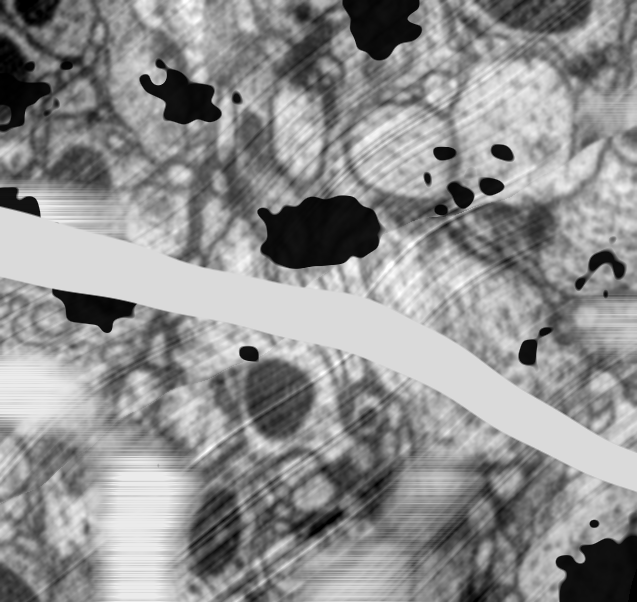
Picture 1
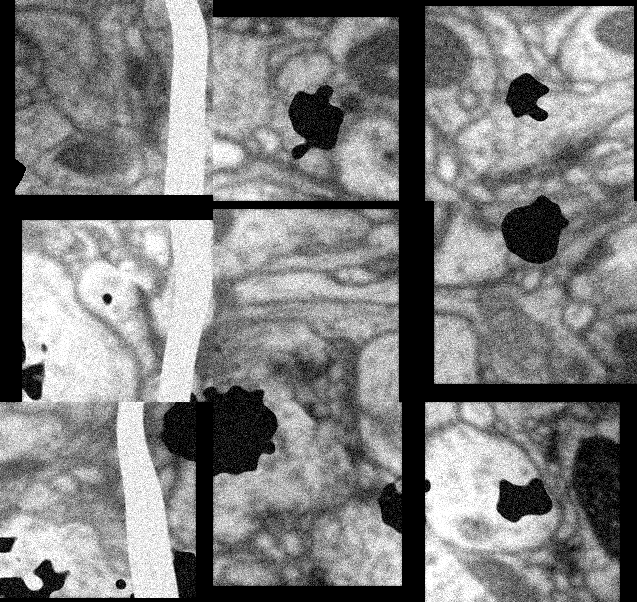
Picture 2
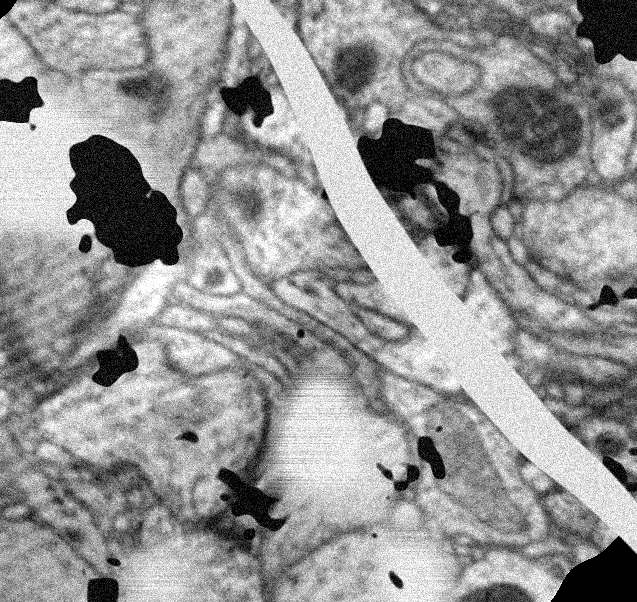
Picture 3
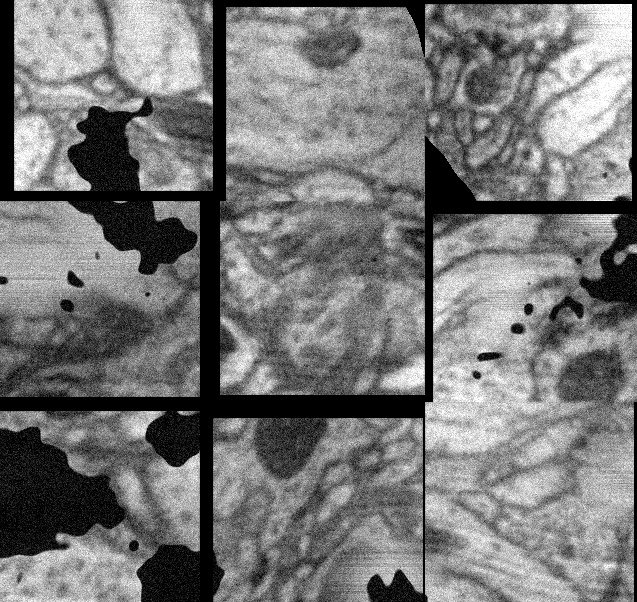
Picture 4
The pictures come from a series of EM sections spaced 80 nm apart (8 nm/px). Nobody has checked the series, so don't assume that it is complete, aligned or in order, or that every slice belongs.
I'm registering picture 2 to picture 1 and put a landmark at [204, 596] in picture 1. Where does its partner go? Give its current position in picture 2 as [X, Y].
[40, 146]

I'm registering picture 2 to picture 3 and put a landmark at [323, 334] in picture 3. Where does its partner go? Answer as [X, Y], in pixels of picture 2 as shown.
[308, 307]

